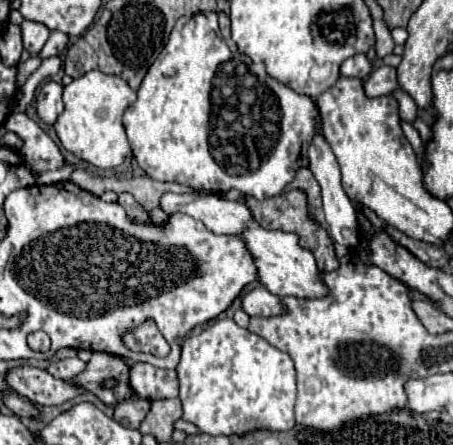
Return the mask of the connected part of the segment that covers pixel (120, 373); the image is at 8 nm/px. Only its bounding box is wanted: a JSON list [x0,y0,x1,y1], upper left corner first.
[71,351,135,403]

